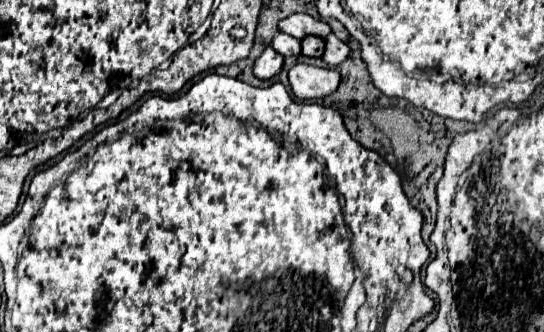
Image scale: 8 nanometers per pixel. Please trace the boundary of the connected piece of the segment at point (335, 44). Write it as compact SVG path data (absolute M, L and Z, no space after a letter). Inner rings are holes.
M335 34L325 36L325 54L323 54L323 58L325 58L327 64L339 66L345 58L349 58L349 54L351 54L351 48L349 48L347 42L339 40Z

